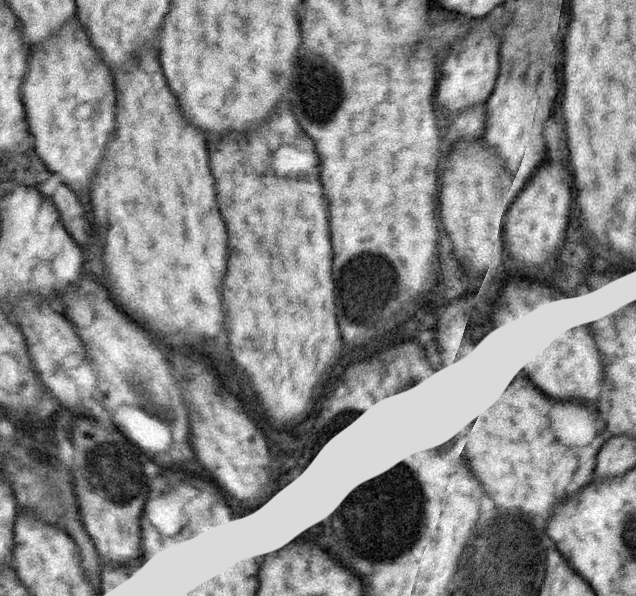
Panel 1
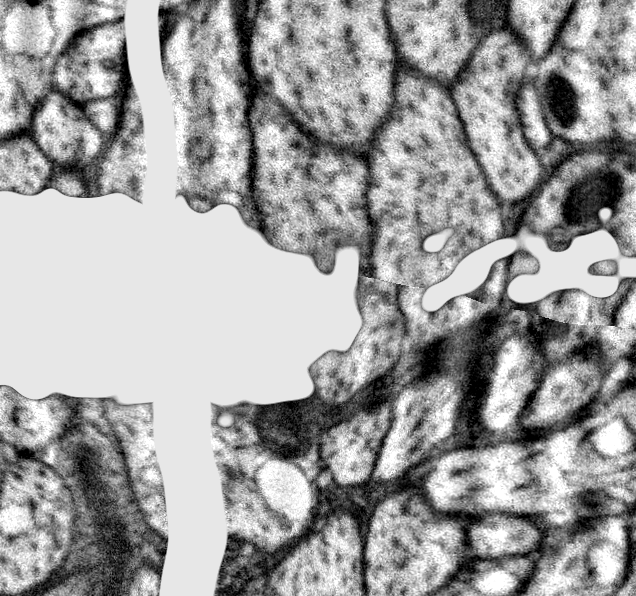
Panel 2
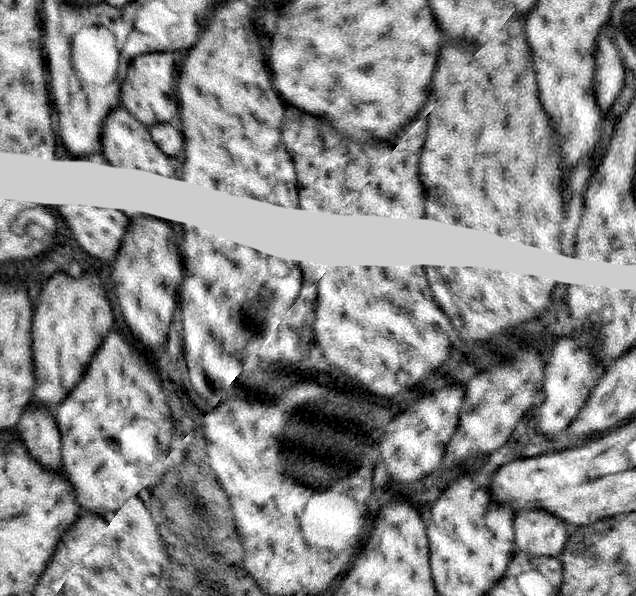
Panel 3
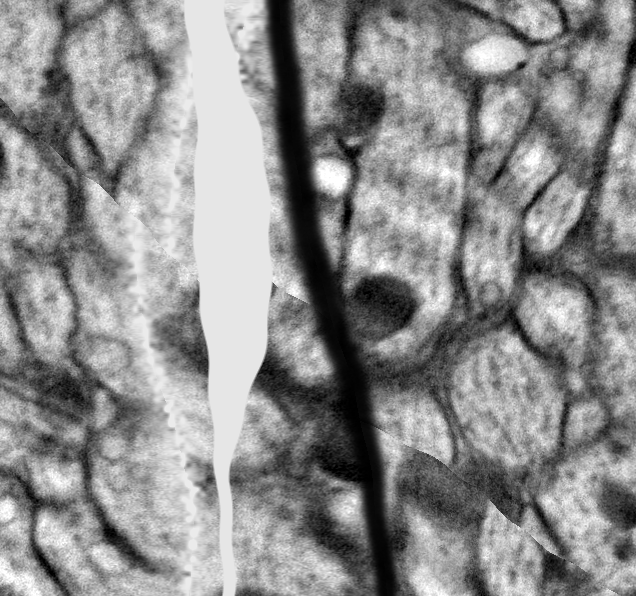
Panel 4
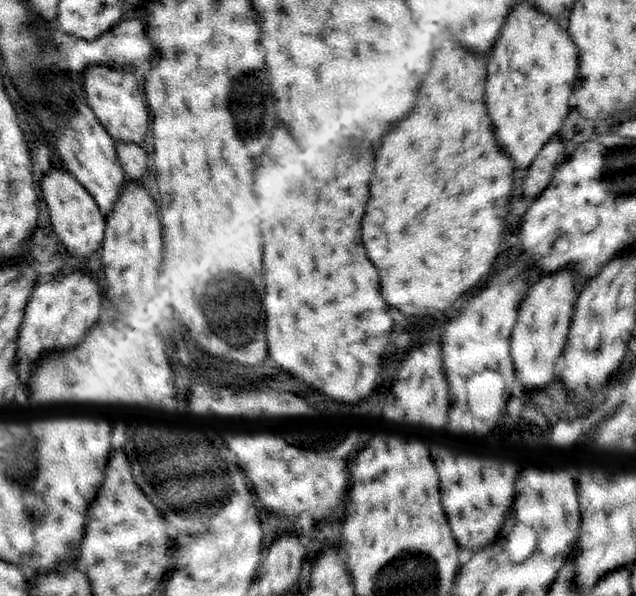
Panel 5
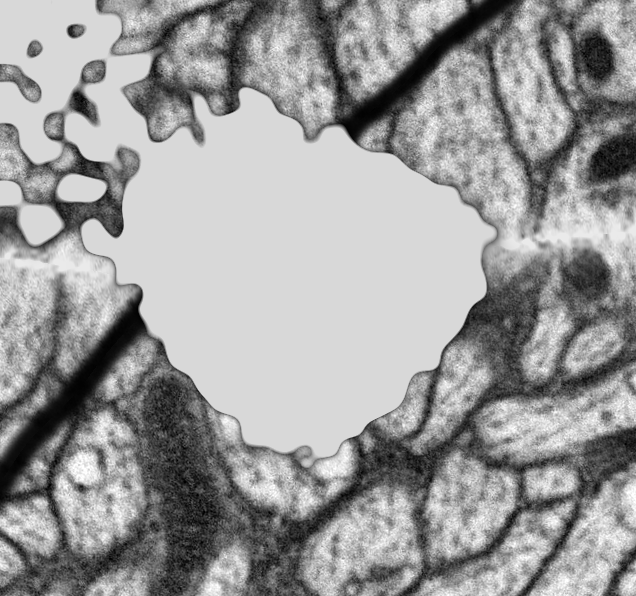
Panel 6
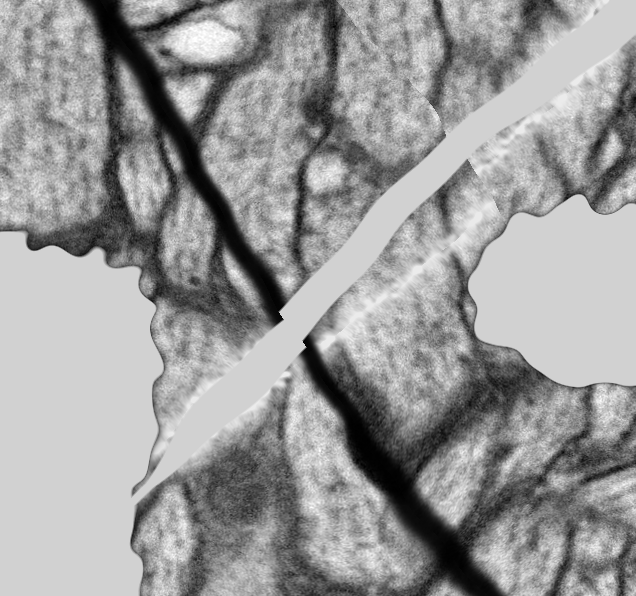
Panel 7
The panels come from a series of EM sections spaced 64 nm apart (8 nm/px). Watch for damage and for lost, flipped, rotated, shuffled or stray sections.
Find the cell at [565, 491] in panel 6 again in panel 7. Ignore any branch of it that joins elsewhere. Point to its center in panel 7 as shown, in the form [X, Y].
[595, 543]

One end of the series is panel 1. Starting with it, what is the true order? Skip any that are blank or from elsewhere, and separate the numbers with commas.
1, 5, 4, 7, 3, 2, 6

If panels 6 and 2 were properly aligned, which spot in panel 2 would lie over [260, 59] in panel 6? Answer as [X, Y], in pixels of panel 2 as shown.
[181, 67]

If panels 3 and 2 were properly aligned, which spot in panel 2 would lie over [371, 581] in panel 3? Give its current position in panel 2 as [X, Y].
[315, 560]

